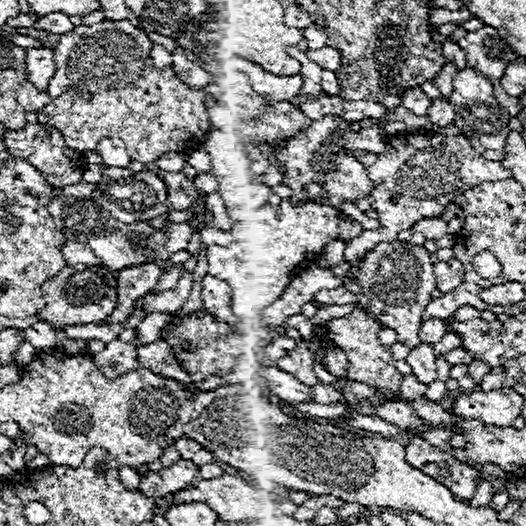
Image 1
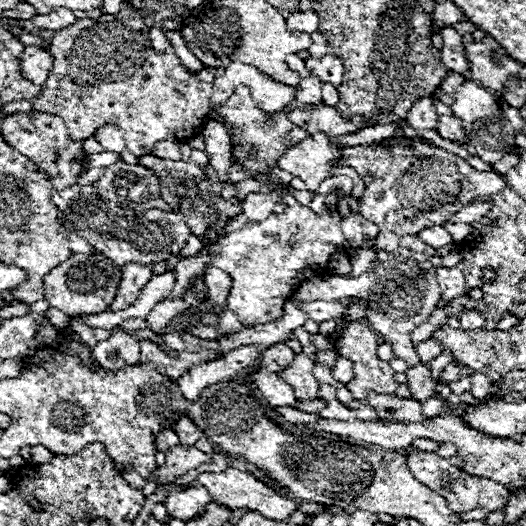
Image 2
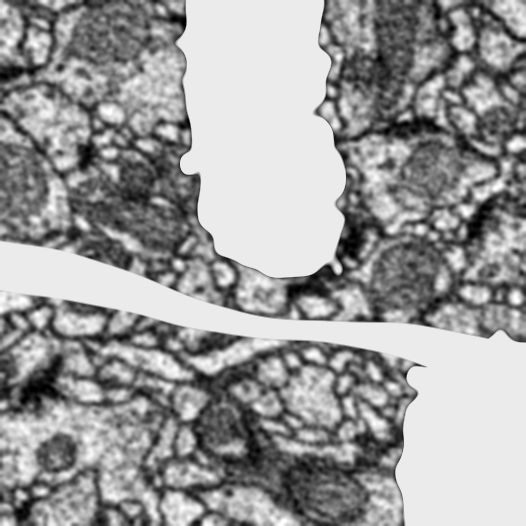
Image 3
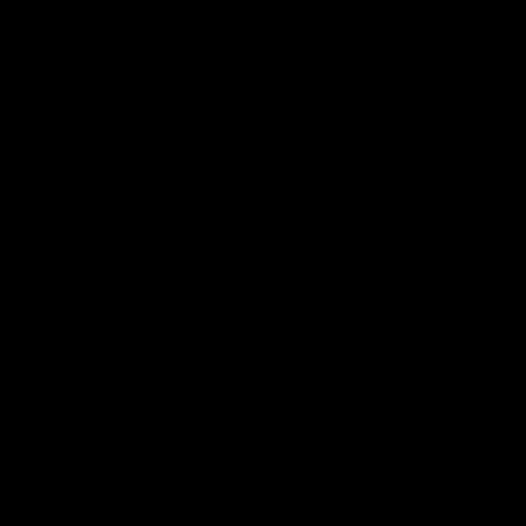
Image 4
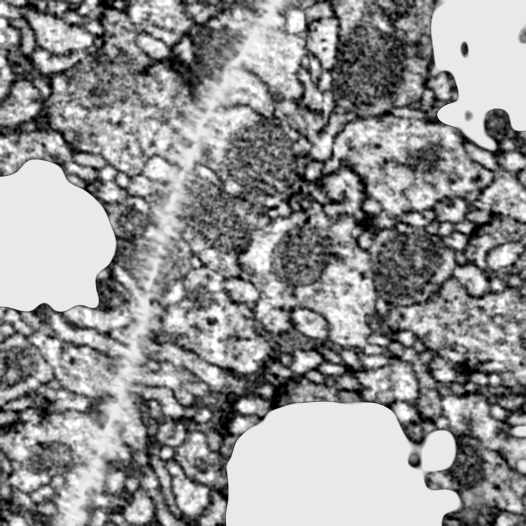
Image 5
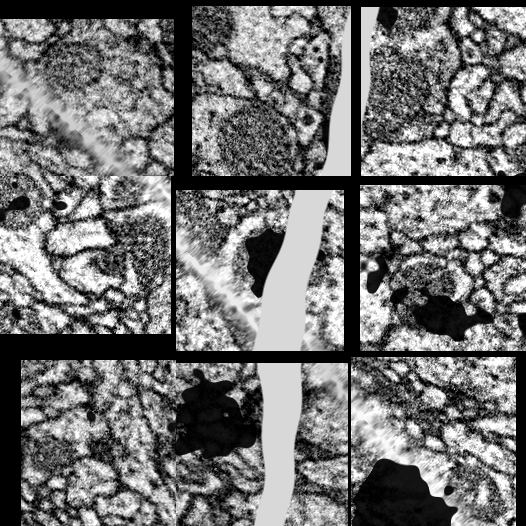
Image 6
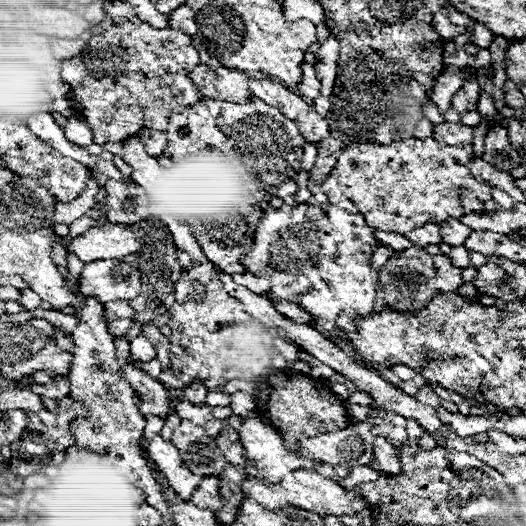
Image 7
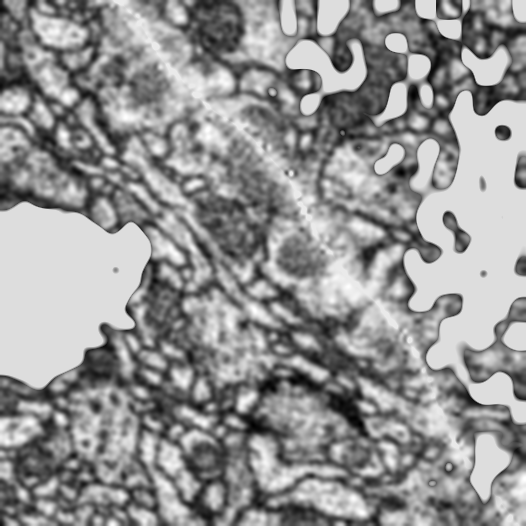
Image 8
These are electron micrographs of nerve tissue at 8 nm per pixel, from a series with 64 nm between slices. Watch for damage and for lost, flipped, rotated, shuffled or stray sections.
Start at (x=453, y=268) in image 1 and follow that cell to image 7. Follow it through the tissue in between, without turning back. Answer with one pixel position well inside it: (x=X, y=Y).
(x=460, y=257)

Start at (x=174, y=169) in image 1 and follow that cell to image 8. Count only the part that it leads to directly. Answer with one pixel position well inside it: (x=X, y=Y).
(x=159, y=147)

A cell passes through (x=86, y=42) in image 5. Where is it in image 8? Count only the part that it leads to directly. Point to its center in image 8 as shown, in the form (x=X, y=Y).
(x=58, y=33)

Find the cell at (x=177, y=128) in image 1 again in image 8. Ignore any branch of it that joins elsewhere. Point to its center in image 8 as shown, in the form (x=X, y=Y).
(x=144, y=78)

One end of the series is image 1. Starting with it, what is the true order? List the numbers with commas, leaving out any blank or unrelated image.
1, 2, 3, 5, 6, 7, 8

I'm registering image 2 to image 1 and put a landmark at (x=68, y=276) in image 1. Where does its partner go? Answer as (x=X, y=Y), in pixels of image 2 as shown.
(x=68, y=266)

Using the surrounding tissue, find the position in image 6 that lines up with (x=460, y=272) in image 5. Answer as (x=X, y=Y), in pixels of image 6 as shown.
(x=473, y=299)

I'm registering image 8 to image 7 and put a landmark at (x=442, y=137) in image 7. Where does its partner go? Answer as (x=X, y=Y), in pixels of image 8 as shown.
(x=437, y=130)

